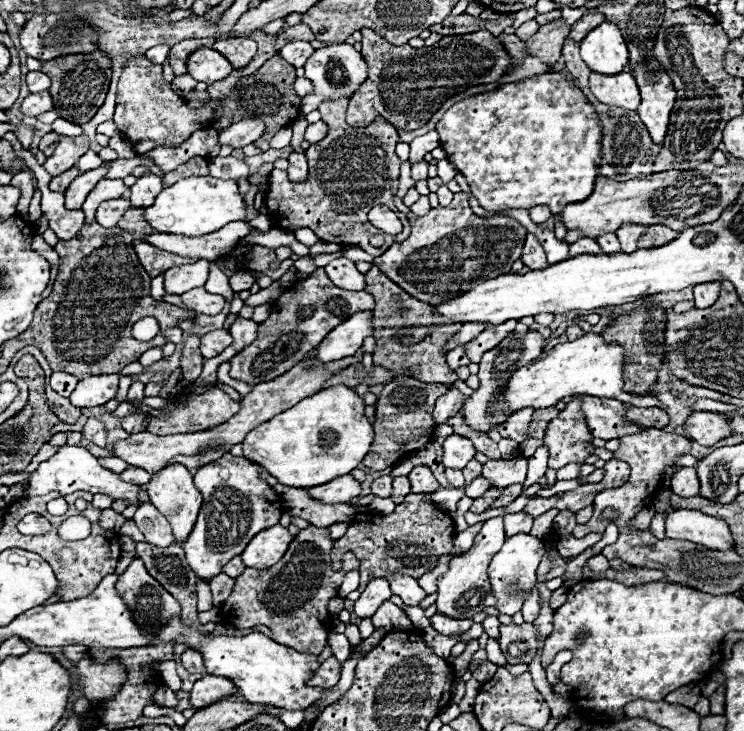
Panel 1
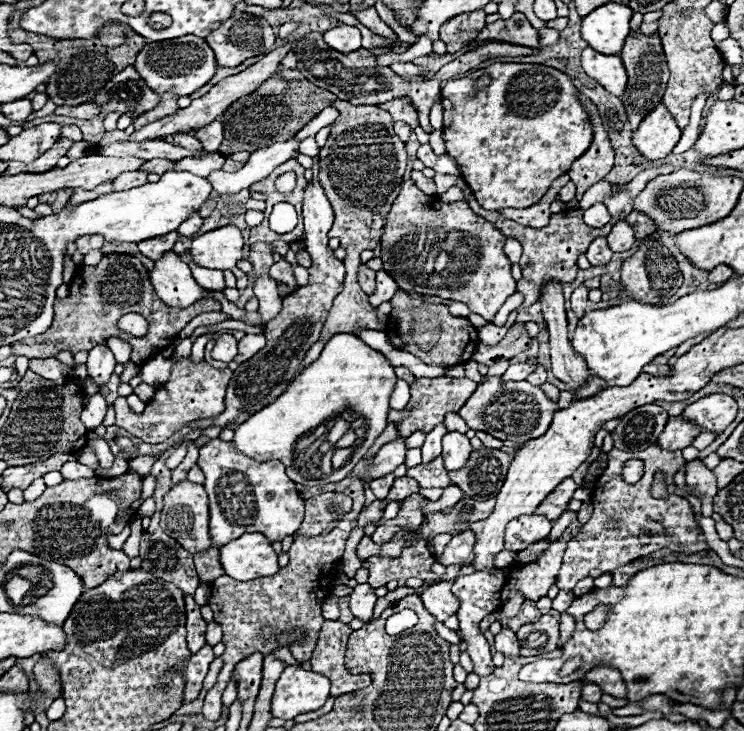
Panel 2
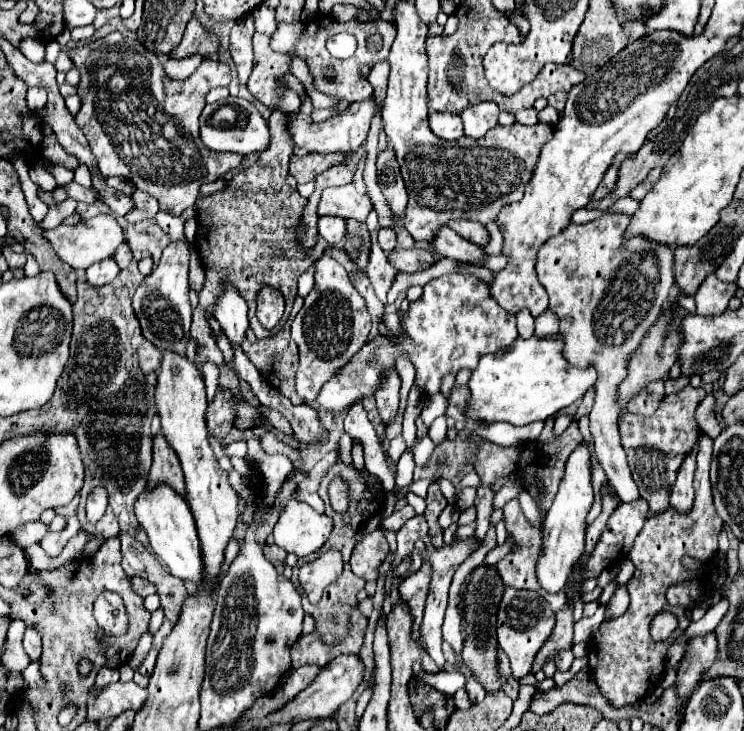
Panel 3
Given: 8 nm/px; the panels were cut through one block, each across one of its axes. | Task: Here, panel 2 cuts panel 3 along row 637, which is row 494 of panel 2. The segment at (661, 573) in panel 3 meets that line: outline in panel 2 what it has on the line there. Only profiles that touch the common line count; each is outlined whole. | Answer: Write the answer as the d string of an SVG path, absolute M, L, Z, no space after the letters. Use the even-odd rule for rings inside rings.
M650 446L642 452L632 452L632 454L618 450L618 448L610 450L608 452L608 468L604 470L604 474L594 484L594 492L592 492L594 514L584 524L580 534L568 542L560 574L556 578L556 586L560 590L570 592L576 586L576 582L586 578L588 572L594 568L604 570L604 572L612 572L620 566L630 564L636 558L648 556L660 548L670 548L674 552L684 552L684 554L696 554L696 552L706 550L708 546L706 546L706 540L694 522L692 506L688 504L686 498L676 494L674 474L684 464L686 464L686 460L682 458L680 450L668 452L668 450L662 450L658 446ZM630 458L642 460L644 468L646 468L642 480L636 484L626 484L622 478L622 468ZM656 472L666 474L666 484L670 484L668 486L668 492L670 492L668 500L658 500L658 498L652 498L652 494L650 494L650 486L652 486ZM610 520L616 520L614 528L608 528ZM642 532L648 532L652 536L650 544L638 542L638 536Z

